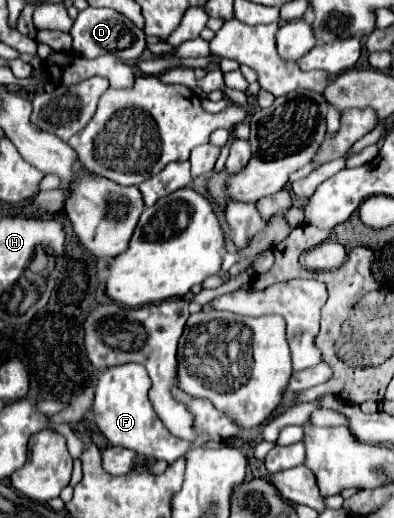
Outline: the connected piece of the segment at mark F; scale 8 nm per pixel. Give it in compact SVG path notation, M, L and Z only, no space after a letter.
M122 364L116 368L106 368L98 374L98 384L94 390L94 404L90 408L90 416L96 428L100 430L100 434L104 434L104 438L112 446L132 448L144 454L146 458L166 460L168 464L174 464L188 450L188 444L170 436L162 428L160 420L156 420L152 404L146 398L148 388L150 388L150 378L144 372L144 366L140 364L128 364L128 366Z

